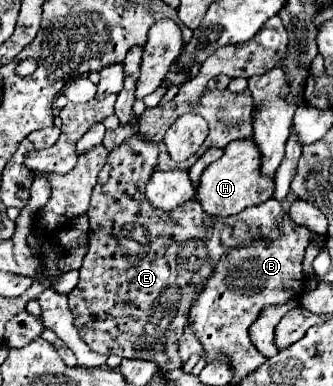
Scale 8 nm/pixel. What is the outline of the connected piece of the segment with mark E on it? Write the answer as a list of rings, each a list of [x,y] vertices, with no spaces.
[[[140,134],[130,136],[120,146],[110,150],[104,168],[98,174],[98,184],[88,208],[88,256],[80,268],[78,286],[68,296],[74,314],[74,326],[82,340],[98,354],[116,354],[120,358],[138,358],[158,364],[160,370],[182,368],[176,340],[182,336],[188,322],[188,308],[196,292],[204,288],[216,260],[236,244],[248,244],[258,238],[276,238],[276,224],[282,220],[282,206],[278,200],[268,200],[260,206],[246,208],[234,216],[210,216],[196,200],[182,204],[176,212],[160,212],[144,200],[148,170],[154,170],[158,160],[156,144],[148,144]]]

